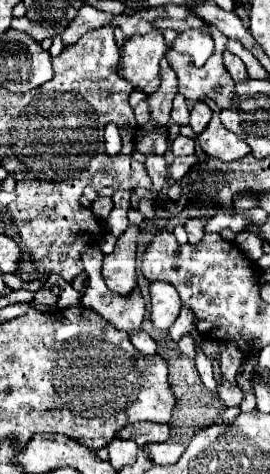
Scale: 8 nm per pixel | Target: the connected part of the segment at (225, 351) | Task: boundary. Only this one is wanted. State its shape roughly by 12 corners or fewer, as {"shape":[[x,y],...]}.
{"shape":[[220,342],[220,370],[236,386],[244,354]]}

